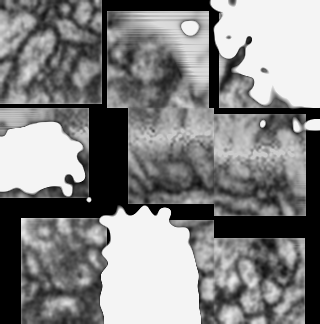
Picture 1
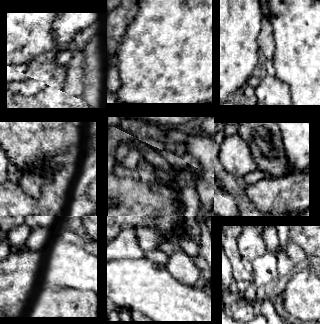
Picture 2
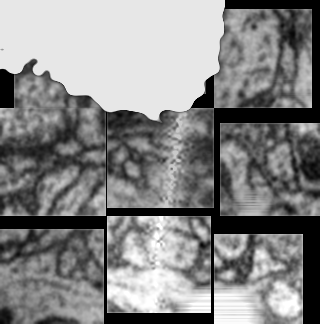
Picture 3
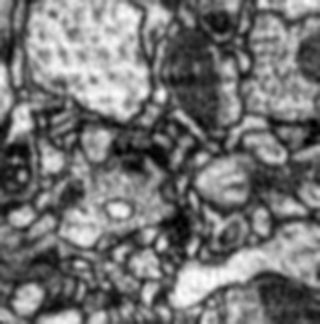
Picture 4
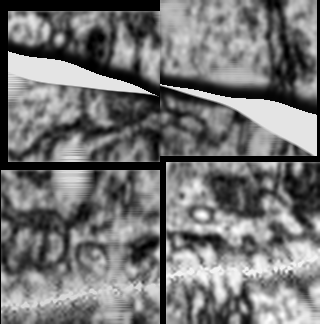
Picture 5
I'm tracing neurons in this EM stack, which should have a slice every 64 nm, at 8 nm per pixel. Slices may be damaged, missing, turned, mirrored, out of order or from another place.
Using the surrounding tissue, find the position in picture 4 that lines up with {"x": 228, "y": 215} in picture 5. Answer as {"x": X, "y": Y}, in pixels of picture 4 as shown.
{"x": 93, "y": 210}

